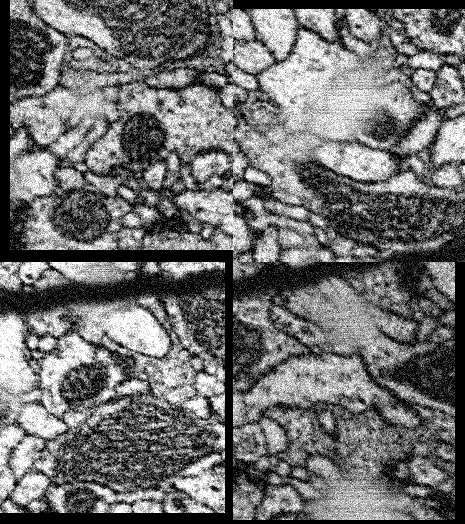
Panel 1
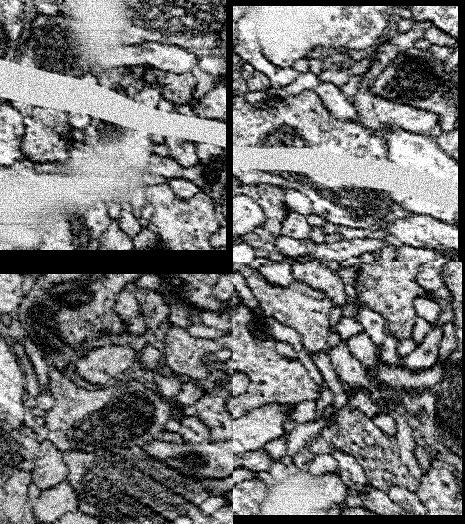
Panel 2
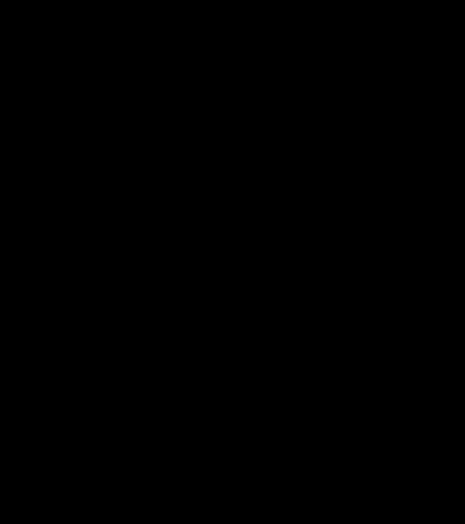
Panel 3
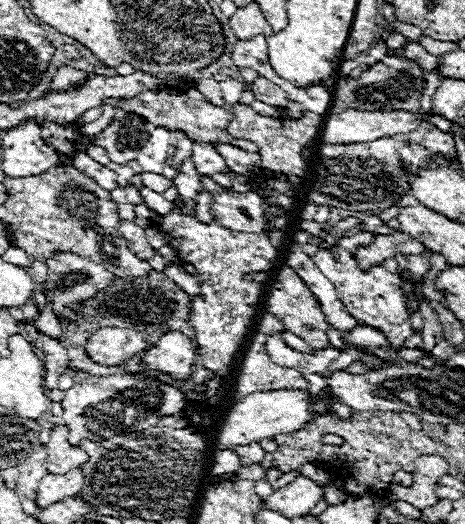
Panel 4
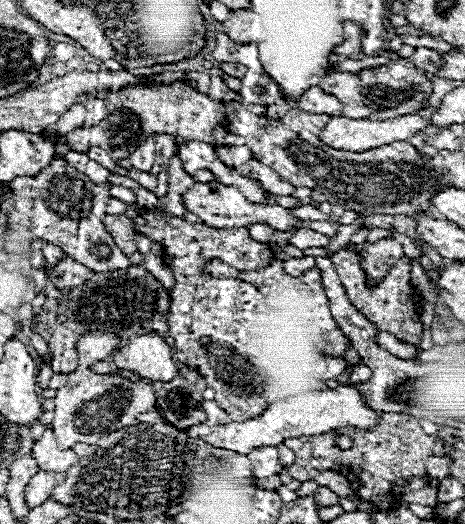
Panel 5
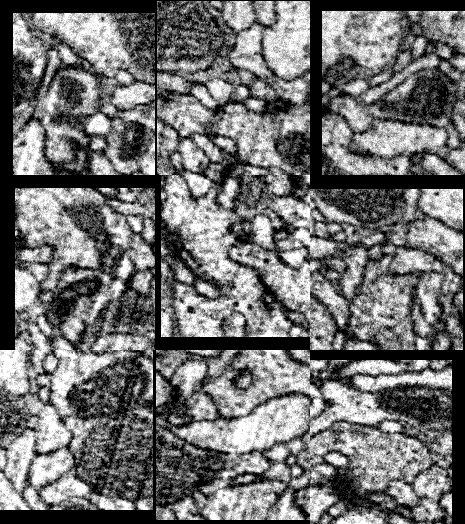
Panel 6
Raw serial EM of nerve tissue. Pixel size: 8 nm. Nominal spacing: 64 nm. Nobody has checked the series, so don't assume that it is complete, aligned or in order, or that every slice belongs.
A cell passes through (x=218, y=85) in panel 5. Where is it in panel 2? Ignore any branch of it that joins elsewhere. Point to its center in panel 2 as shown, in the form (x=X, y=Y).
(x=217, y=67)

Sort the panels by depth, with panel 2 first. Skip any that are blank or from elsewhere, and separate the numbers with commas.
2, 6, 4, 5, 1

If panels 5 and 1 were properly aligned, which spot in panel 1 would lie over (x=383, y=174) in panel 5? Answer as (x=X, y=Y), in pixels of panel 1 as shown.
(x=387, y=209)

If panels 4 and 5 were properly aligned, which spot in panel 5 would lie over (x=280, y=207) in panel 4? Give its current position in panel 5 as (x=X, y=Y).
(x=256, y=200)

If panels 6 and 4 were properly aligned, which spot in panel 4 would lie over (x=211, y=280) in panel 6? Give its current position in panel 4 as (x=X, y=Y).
(x=228, y=299)

